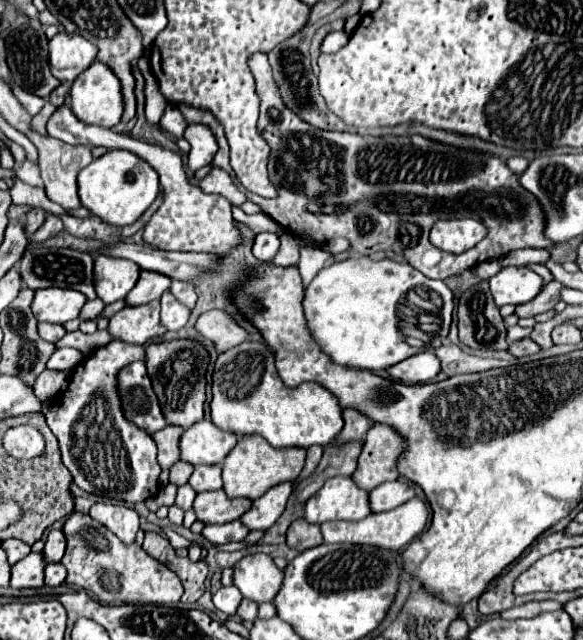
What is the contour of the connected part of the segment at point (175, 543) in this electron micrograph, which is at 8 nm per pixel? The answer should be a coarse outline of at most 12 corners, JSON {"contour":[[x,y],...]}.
{"contour":[[169,527],[161,528],[174,549],[188,549],[195,543]]}

